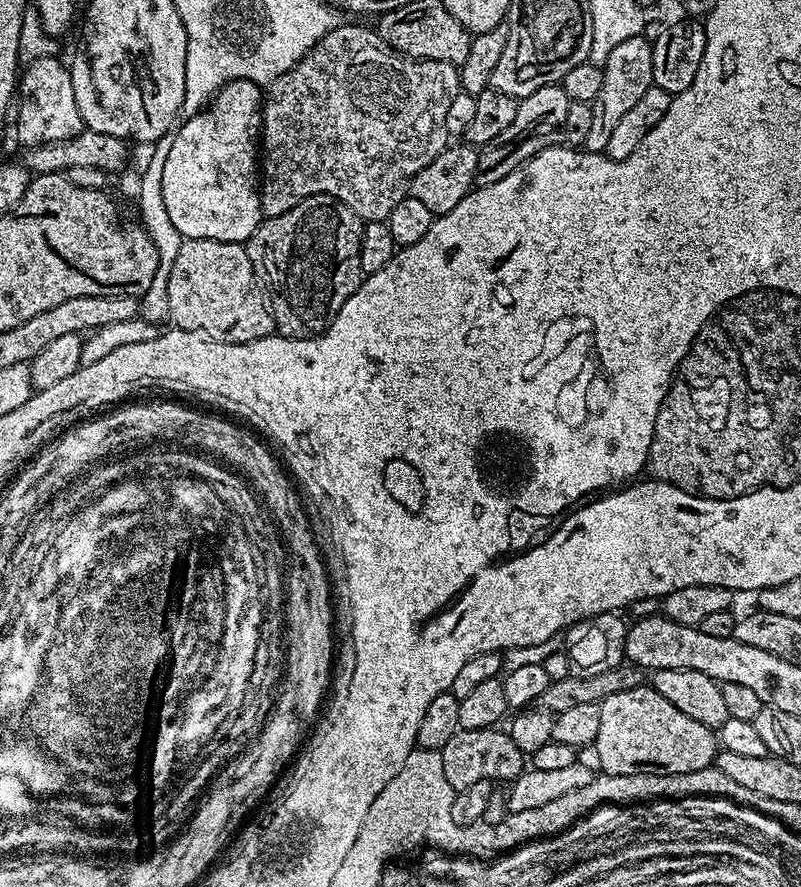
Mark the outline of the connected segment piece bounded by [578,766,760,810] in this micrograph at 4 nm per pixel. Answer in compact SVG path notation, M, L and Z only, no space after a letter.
M714 766L703 768L690 774L678 774L677 776L608 776L596 778L591 787L579 793L580 804L593 810L601 805L611 802L613 805L631 805L633 802L651 802L659 798L683 798L683 797L720 797L724 800L732 800L736 804L747 808L757 808L758 794L738 786L738 782L730 782L726 774L719 772Z

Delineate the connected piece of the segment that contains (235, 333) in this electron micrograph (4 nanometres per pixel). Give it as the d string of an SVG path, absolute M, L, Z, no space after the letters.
M206 238L185 239L184 244L178 250L178 258L174 258L174 270L170 270L168 315L171 323L184 332L194 332L209 340L227 344L249 344L273 335L274 321L270 304L258 283L257 269L255 272L252 264L254 264L253 257L248 255L244 244L218 242Z

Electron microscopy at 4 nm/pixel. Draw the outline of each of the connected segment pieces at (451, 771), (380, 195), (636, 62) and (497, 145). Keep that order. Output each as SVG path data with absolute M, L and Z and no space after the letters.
M499 727L483 728L482 730L466 730L461 728L446 742L446 746L439 751L442 758L442 770L446 770L446 782L450 782L453 790L467 790L472 788L476 783L484 781L497 782L496 780L507 780L513 782L517 780L526 768L526 756L514 746L511 735L507 731L500 732Z
M341 23L330 34L326 34L314 47L307 52L306 55L290 69L286 74L282 74L276 79L273 84L267 85L266 95L262 100L262 191L260 193L260 211L265 217L281 216L289 212L294 206L298 206L298 202L302 202L311 196L333 196L335 200L341 200L348 209L359 216L361 221L367 222L369 220L383 220L387 221L390 210L394 210L394 206L398 206L398 202L402 202L405 196L409 195L412 187L412 179L421 172L426 166L430 166L430 162L434 162L434 158L438 158L438 154L442 154L444 149L449 147L450 137L446 130L446 110L450 110L450 102L456 97L457 92L460 91L460 74L457 65L447 64L446 62L438 62L437 60L409 60L395 52L391 48L385 46L379 35L375 31L367 32L364 28L359 28L356 24Z
M643 35L627 38L624 42L619 42L606 58L602 67L602 88L598 91L596 100L591 103L594 123L590 125L590 134L586 134L586 142L583 145L587 151L603 153L606 142L610 142L611 132L618 126L618 121L640 101L646 90L654 87L652 46L644 39Z
M560 84L542 86L542 90L534 90L534 94L523 97L517 103L514 122L494 138L494 142L486 142L478 152L476 167L476 184L483 186L493 184L515 168L523 168L525 162L542 150L555 148L563 141L566 126L566 110L570 101Z

